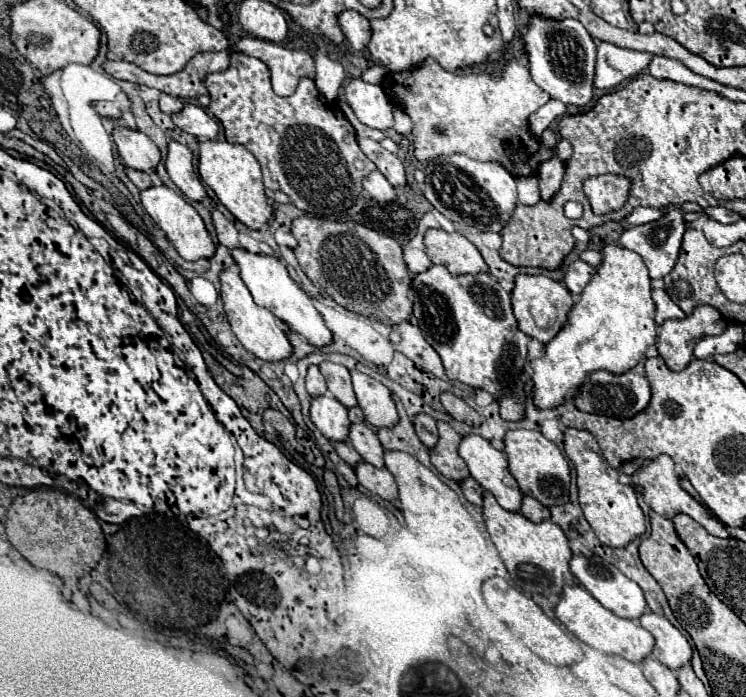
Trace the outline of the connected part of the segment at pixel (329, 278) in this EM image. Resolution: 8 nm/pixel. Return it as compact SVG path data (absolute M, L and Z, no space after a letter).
M302 215L292 221L292 235L298 241L294 255L300 267L304 269L308 279L314 285L322 287L338 305L360 315L376 315L384 325L396 325L412 317L412 301L408 299L408 291L412 289L412 277L408 275L408 267L402 257L402 247L394 237L382 235L354 221L338 223L338 221L308 217L308 215Z

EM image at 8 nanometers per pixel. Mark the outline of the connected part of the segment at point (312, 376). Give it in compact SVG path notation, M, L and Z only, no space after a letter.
M316 365L308 367L308 375L306 375L306 389L312 397L320 397L328 391L328 387L324 385L324 377L320 373L320 369Z

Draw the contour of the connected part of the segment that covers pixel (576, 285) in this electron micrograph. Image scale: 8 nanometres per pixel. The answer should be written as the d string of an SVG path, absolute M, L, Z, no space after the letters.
M578 259L578 261L568 265L566 277L564 277L564 285L568 287L568 291L572 295L580 295L592 275L594 275L594 269L588 263L584 263L582 259Z

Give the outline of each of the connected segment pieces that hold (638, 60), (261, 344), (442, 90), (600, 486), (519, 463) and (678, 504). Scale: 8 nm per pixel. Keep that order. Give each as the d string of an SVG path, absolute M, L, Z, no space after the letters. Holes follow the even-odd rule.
M598 43L598 57L596 57L596 77L594 85L598 89L612 89L622 81L630 79L644 71L650 63L652 55L632 49L622 49L612 43Z
M226 269L220 275L220 283L222 283L220 297L224 301L224 311L228 315L228 321L232 325L234 335L240 339L240 343L250 353L254 353L262 361L284 361L284 359L288 359L292 355L292 343L288 341L286 333L276 325L276 317L268 309L258 307L252 301L248 287L244 285L244 281L240 281L240 277L236 273L238 273L236 269Z
M522 53L520 59L512 59L500 79L487 72L465 73L466 69L444 71L436 59L428 57L412 71L386 75L386 93L392 101L400 103L414 121L412 133L418 161L464 153L478 161L498 161L512 175L536 173L538 165L544 159L550 159L552 149L556 147L556 135L546 129L538 141L528 129L528 115L540 109L550 97L534 85L528 73L526 55ZM436 127L444 129L444 135L438 135L434 131Z
M568 427L564 431L564 451L576 467L576 475L578 475L576 481L578 481L578 493L580 493L580 505L584 517L594 529L600 543L608 547L624 547L632 539L640 537L646 529L646 519L638 505L636 489L632 485L618 483L618 471L612 469L608 461L598 453L600 447L592 437L592 433Z
M516 429L508 431L504 439L506 459L510 463L510 473L516 477L520 491L524 495L532 495L546 507L564 505L570 497L570 467L562 451L548 441L540 431L530 429Z
M660 455L660 457L652 459L648 465L640 467L640 469L632 475L632 483L644 489L644 493L642 493L644 501L646 501L658 515L664 515L664 517L672 519L676 513L686 513L686 515L690 515L692 519L696 519L708 533L712 533L712 535L716 535L716 537L730 537L728 531L724 529L724 525L722 525L718 519L712 519L712 517L706 513L706 509L678 485L678 479L680 479L680 477L678 477L676 465L674 465L674 461L672 461L668 455Z

